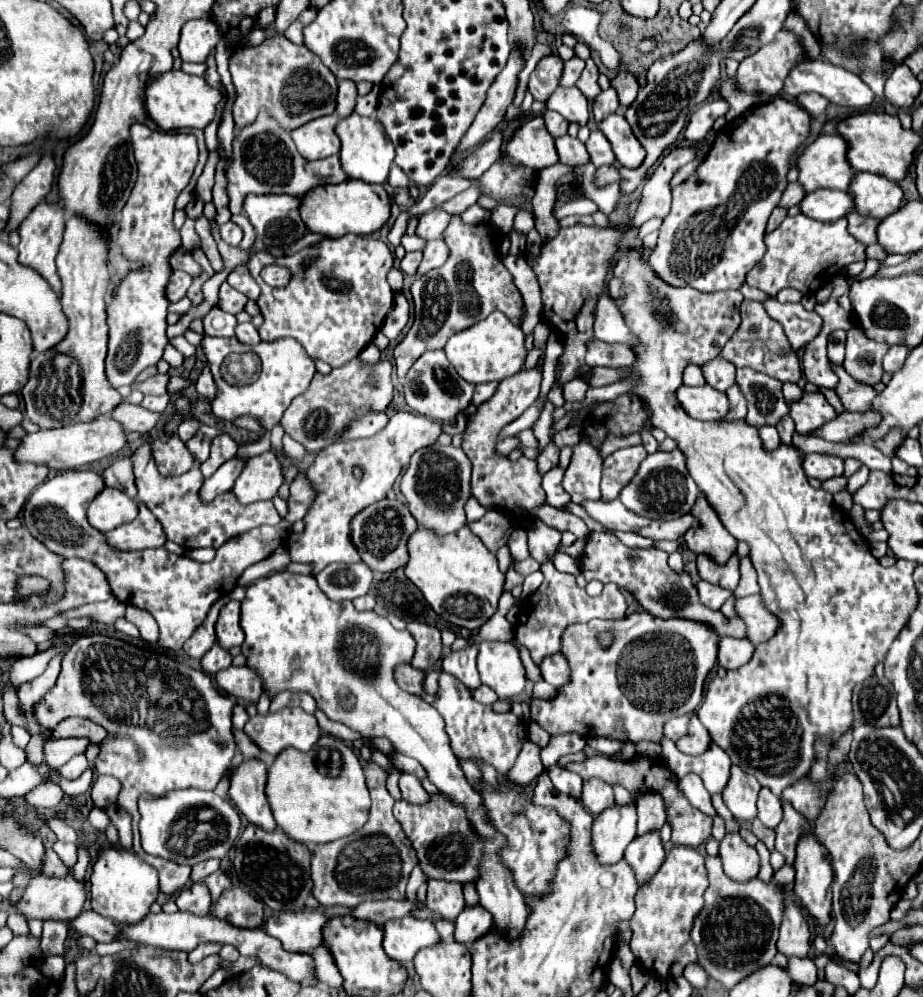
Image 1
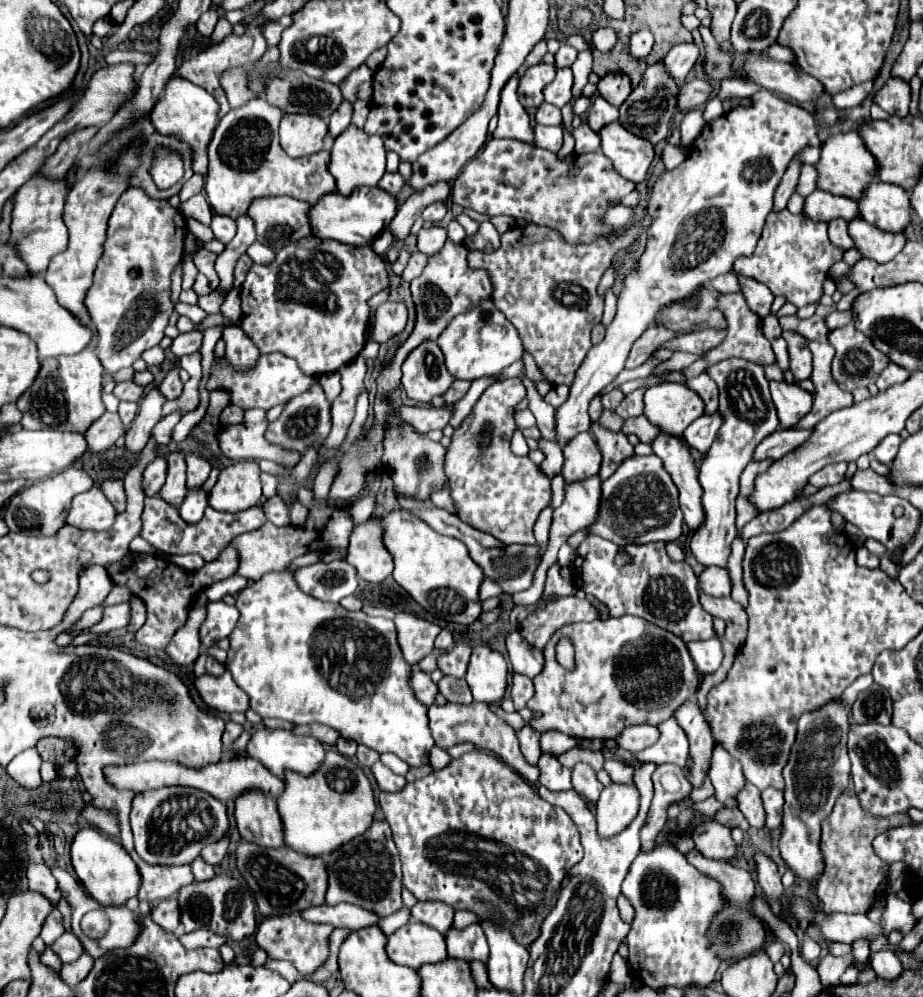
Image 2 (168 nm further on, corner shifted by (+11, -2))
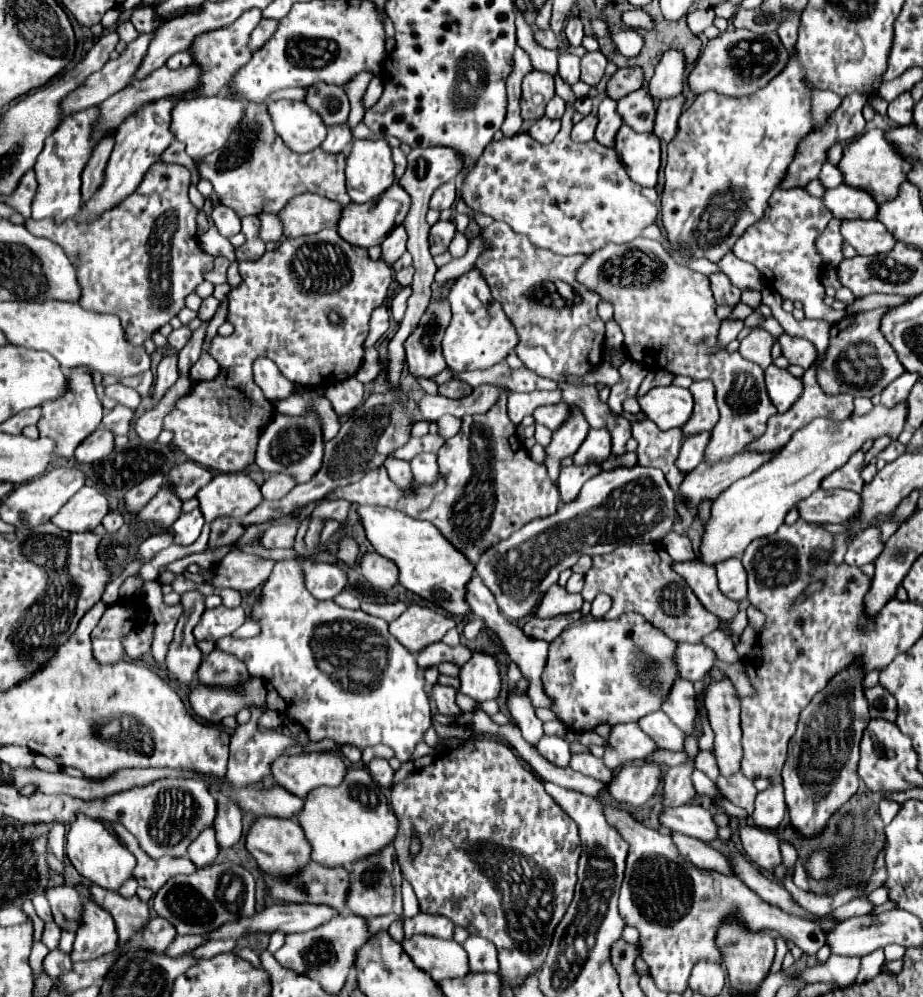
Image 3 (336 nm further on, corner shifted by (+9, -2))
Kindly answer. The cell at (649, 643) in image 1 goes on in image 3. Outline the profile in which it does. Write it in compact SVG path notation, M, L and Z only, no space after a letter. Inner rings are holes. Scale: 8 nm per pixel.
M626 613L618 619L594 619L590 623L572 625L558 639L550 643L548 663L542 673L546 695L554 699L552 711L562 719L568 729L592 731L598 723L630 723L640 721L644 715L658 711L674 679L678 679L674 663L676 643L648 623L642 615Z

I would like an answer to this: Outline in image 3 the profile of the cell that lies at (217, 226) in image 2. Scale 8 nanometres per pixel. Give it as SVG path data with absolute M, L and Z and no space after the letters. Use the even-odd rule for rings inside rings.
M218 203L212 209L212 219L224 237L232 237L240 233L240 217L234 211L230 211L230 207L224 207L222 203Z

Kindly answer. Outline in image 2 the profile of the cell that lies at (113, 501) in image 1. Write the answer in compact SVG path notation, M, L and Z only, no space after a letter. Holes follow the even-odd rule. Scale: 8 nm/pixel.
M96 485L90 491L74 497L72 509L66 519L68 525L94 531L108 529L112 527L114 521L116 521L116 509Z

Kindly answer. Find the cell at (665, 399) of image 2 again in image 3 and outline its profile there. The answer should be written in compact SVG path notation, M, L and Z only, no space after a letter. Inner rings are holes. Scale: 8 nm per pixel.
M668 385L668 387L654 387L646 395L638 397L638 405L642 407L644 415L652 419L660 429L682 427L694 407L692 393L688 389Z

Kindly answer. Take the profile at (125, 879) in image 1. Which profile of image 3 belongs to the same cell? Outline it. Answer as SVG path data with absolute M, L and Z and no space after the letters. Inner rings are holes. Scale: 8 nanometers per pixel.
M76 815L76 819L70 823L66 841L68 841L66 853L72 865L78 869L82 877L92 881L94 885L116 891L132 875L132 869L136 865L134 855L126 849L126 845L110 829L106 829L106 825L102 825L102 821L92 819L88 815Z

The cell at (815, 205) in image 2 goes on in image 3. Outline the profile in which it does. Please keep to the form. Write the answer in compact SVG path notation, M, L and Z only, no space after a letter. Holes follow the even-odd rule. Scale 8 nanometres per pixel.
M850 185L828 189L824 195L824 205L836 219L874 219L878 213L878 203L872 199L872 195Z

